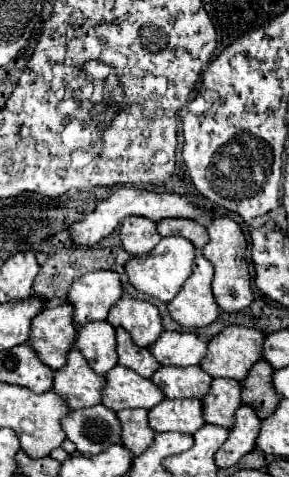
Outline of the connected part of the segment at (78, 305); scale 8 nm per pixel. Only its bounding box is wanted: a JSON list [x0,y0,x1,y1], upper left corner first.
[67,271,121,323]

